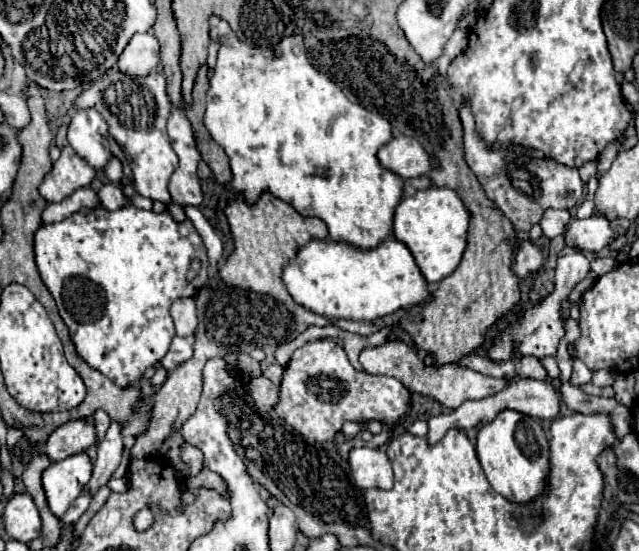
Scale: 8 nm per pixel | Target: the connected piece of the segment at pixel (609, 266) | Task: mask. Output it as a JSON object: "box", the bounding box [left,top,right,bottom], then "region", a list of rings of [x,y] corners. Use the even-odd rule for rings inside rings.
{"box":[591,257,618,276],"region":[[[604,257],[604,258],[596,258],[591,262],[591,269],[601,276],[607,272],[612,271],[617,267],[618,263],[614,258]]]}

